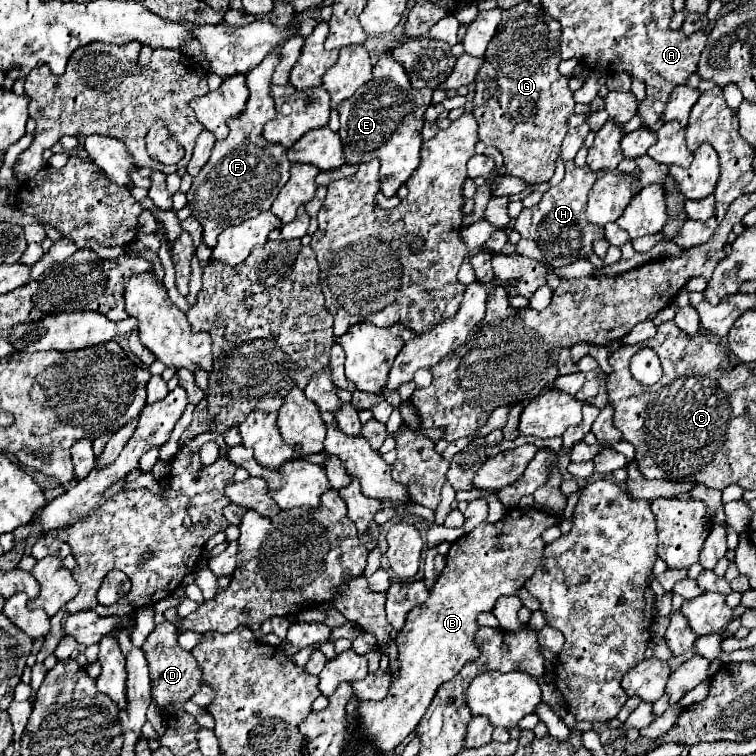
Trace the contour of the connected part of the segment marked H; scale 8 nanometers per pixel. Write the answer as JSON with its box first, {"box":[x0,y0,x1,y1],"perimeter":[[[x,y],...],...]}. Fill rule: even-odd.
{"box":[512,161,604,267],"perimeter":[[[568,161],[564,179],[556,187],[548,189],[540,203],[536,203],[530,209],[524,209],[512,223],[512,227],[516,227],[516,231],[520,233],[520,237],[536,241],[544,259],[552,267],[568,267],[582,257],[588,259],[592,255],[592,243],[596,239],[604,239],[604,229],[588,223],[584,215],[586,195],[594,185],[594,177],[596,173],[592,173],[588,165],[576,167],[572,161]]]}

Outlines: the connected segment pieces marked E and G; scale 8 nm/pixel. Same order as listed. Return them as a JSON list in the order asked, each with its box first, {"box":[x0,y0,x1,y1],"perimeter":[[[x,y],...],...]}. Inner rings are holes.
[{"box":[338,51,432,197],"perimeter":[[[384,51],[374,65],[374,77],[362,85],[348,101],[338,105],[340,139],[344,145],[346,163],[360,165],[372,159],[380,161],[380,191],[386,197],[396,195],[398,187],[408,181],[420,163],[424,113],[432,105],[432,89],[414,89],[408,73],[392,55]]]},{"box":[474,3,574,183],"perimeter":[[[518,3],[512,9],[502,13],[502,25],[490,41],[482,69],[478,71],[476,95],[474,95],[474,117],[478,121],[478,135],[480,141],[486,145],[496,147],[504,157],[504,171],[506,175],[520,177],[528,183],[546,183],[554,175],[554,165],[560,155],[560,145],[568,127],[568,117],[574,113],[574,99],[568,89],[568,79],[560,75],[558,63],[558,21],[546,17],[540,7],[530,3]]]}]

